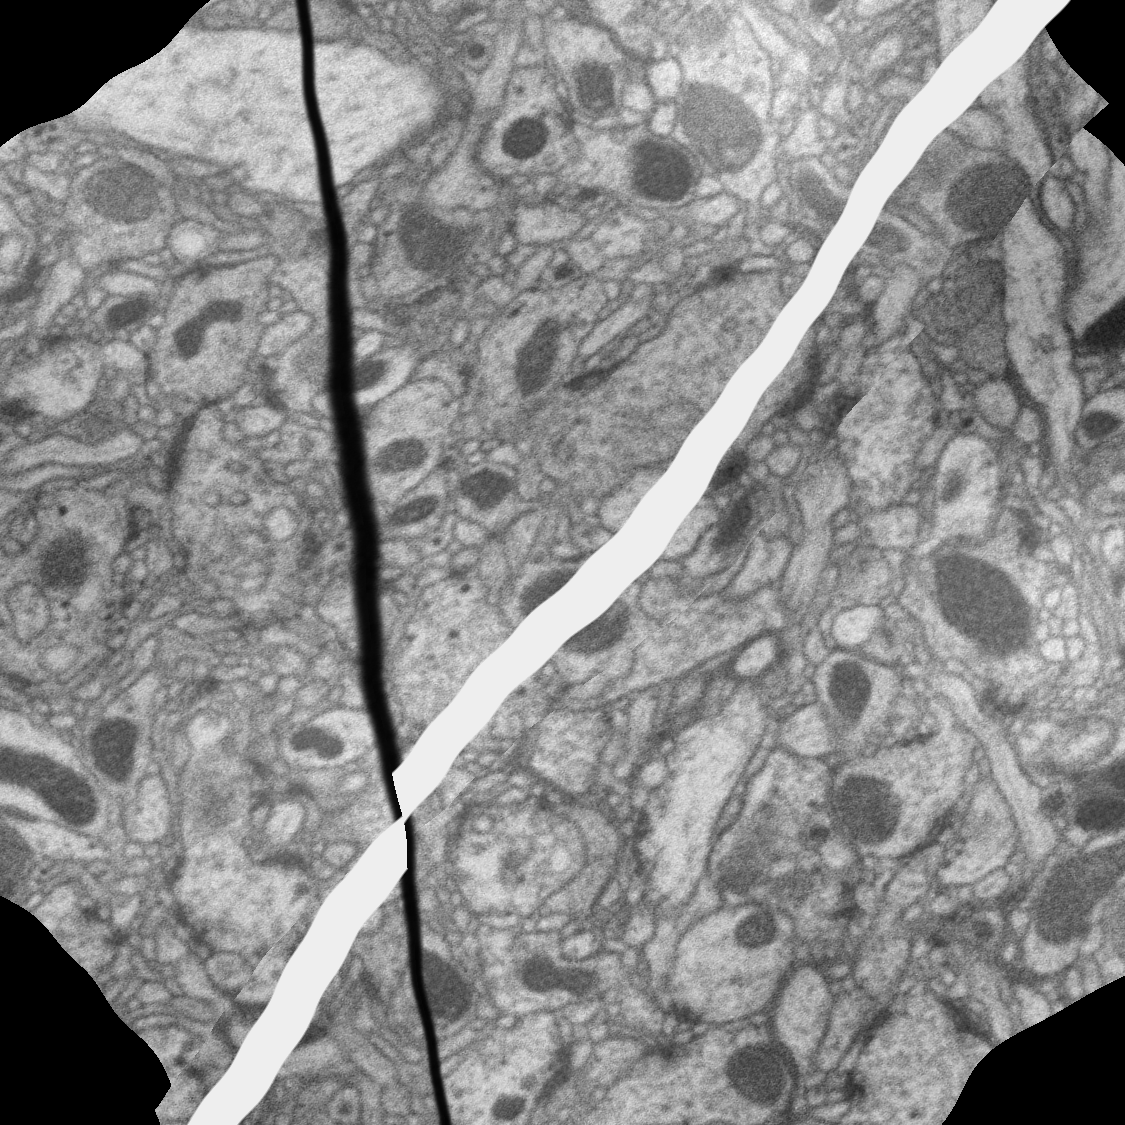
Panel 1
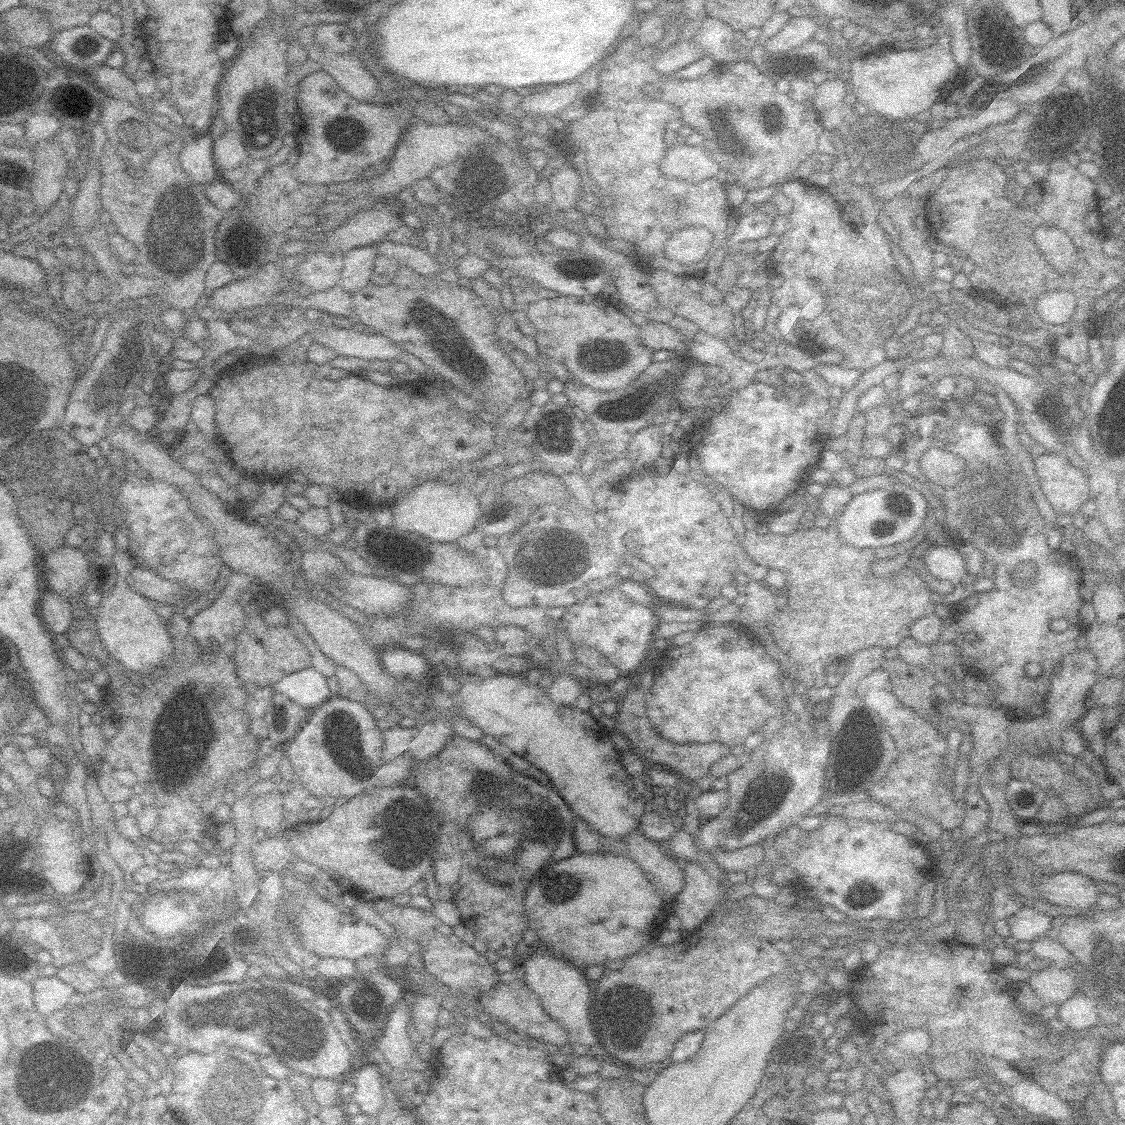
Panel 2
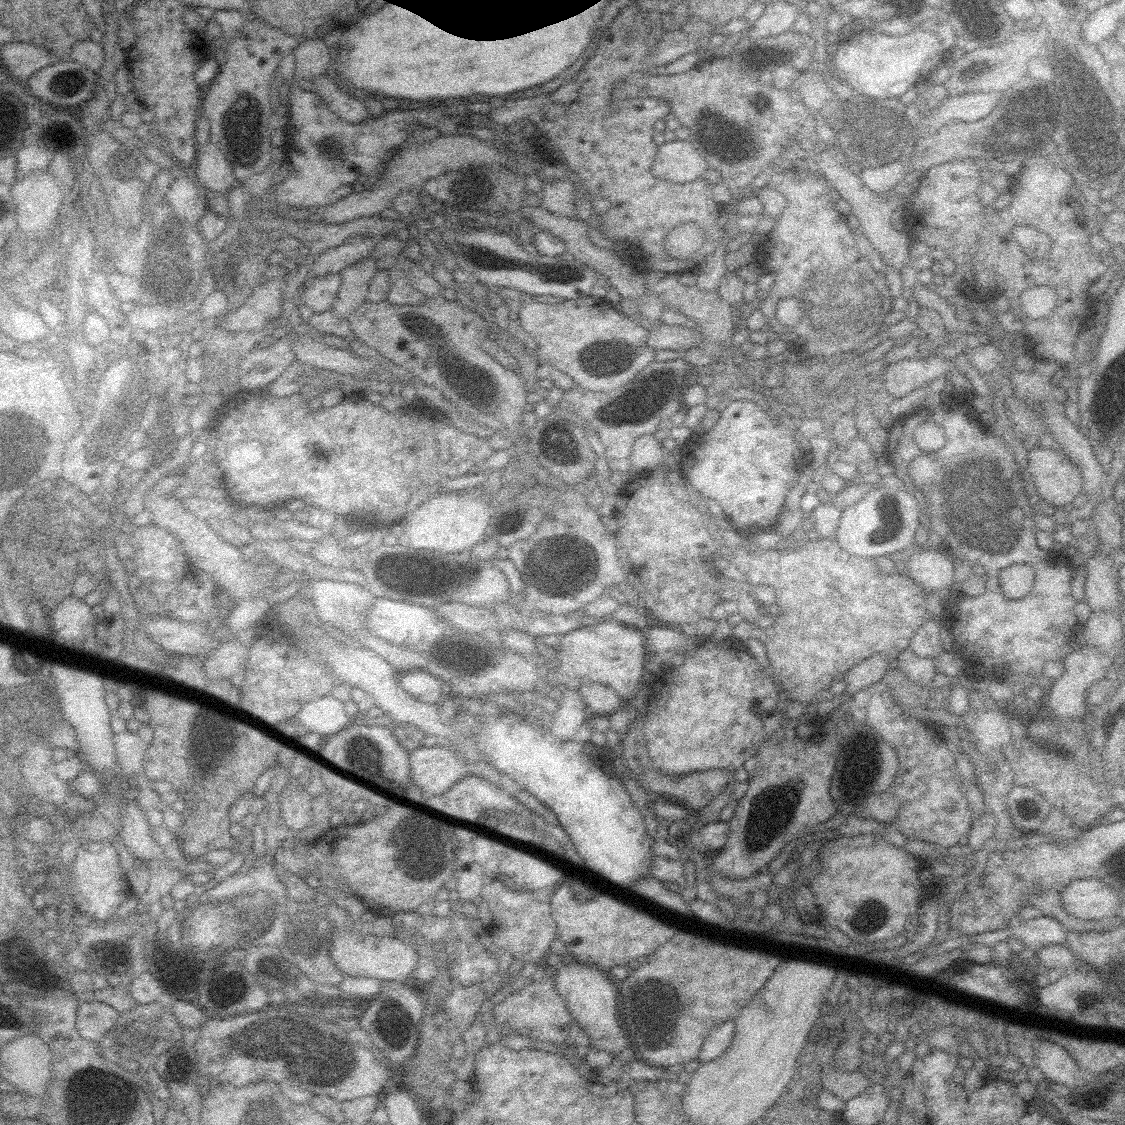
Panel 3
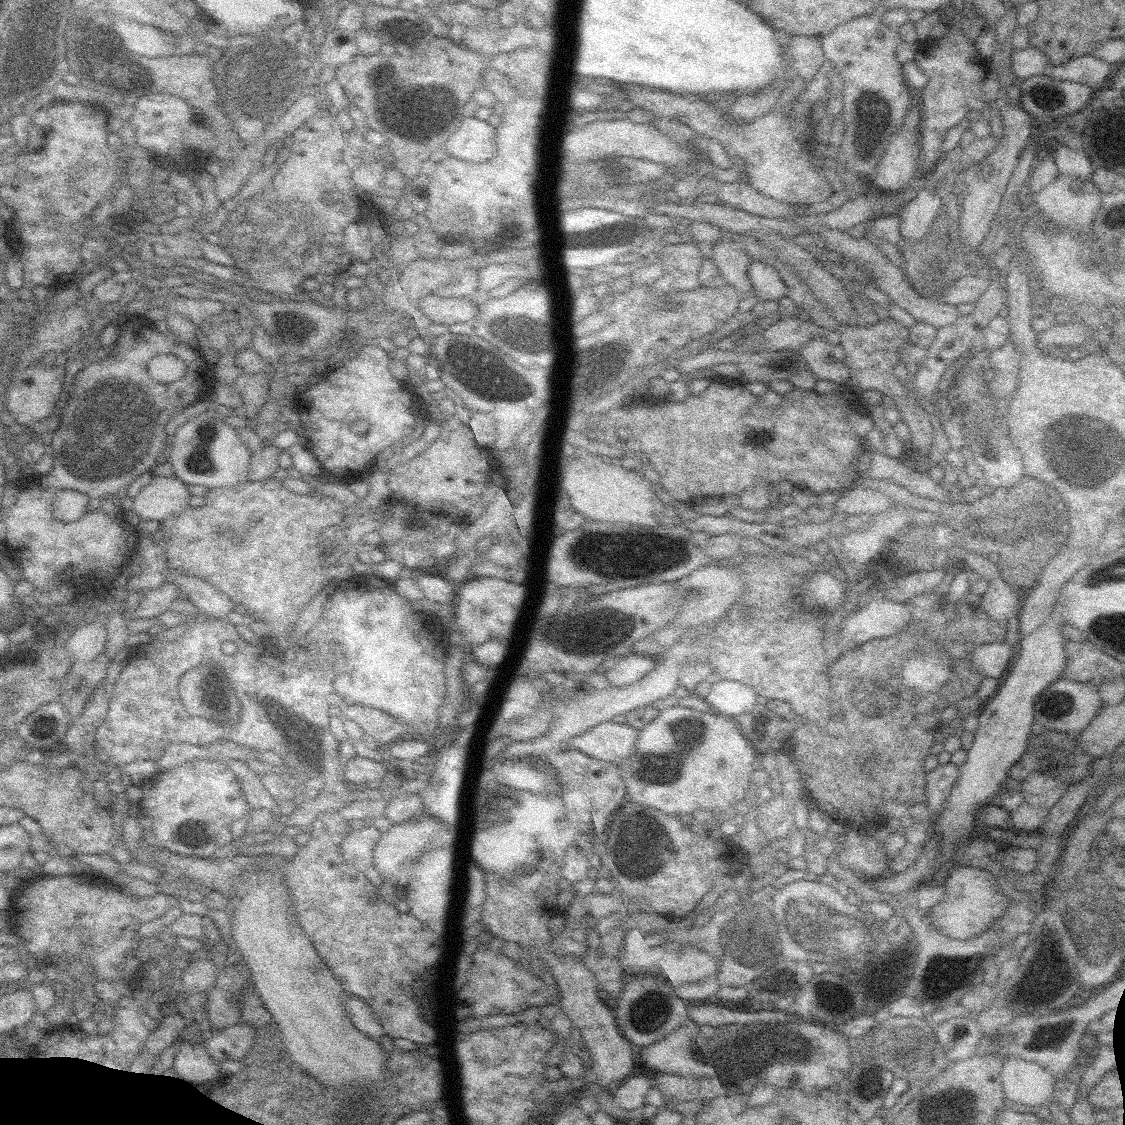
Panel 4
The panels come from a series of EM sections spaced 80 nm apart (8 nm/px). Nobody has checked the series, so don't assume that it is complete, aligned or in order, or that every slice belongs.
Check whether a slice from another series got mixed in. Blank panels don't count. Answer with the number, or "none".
none

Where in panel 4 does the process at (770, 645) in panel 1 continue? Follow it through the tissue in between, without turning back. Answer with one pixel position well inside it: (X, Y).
(629, 669)

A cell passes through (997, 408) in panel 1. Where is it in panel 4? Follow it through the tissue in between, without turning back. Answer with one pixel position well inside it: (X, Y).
(1000, 603)

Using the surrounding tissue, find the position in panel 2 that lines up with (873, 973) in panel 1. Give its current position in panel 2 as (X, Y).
(480, 986)

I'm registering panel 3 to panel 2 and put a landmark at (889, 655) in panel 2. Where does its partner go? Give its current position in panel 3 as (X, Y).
(885, 669)

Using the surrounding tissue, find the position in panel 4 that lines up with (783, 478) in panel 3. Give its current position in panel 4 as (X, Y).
(318, 421)

